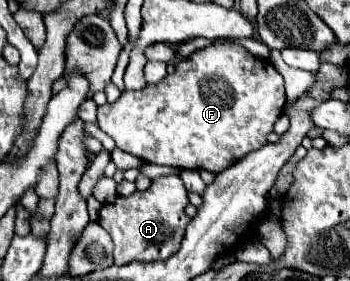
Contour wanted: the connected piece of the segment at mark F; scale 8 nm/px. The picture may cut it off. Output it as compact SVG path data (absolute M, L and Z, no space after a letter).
M225 39L191 53L187 59L181 59L175 73L167 75L157 85L147 85L141 91L125 91L117 103L97 107L97 121L101 131L105 131L119 149L147 163L221 173L249 151L267 143L265 137L273 131L273 123L281 115L285 101L283 77L271 61L253 57L235 39Z

